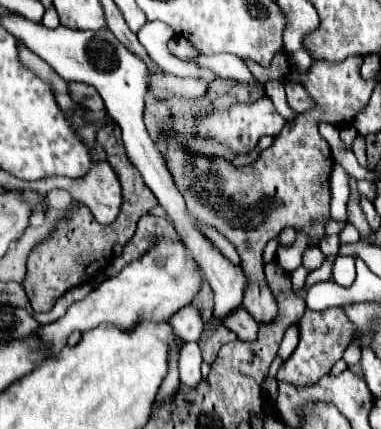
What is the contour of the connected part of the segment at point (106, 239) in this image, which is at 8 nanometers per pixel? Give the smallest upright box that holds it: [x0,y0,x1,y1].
[22,122,156,312]

